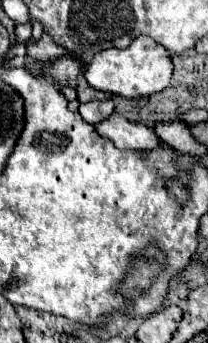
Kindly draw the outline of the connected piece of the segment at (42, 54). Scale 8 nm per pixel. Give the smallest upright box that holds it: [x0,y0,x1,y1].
[26,33,66,65]

